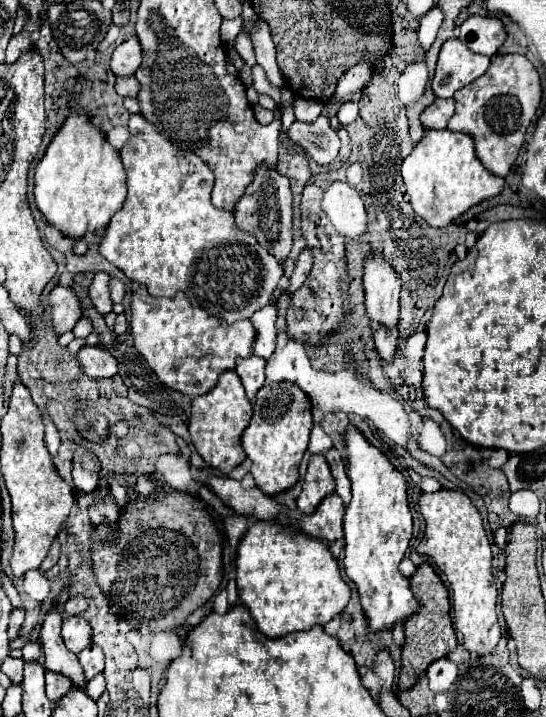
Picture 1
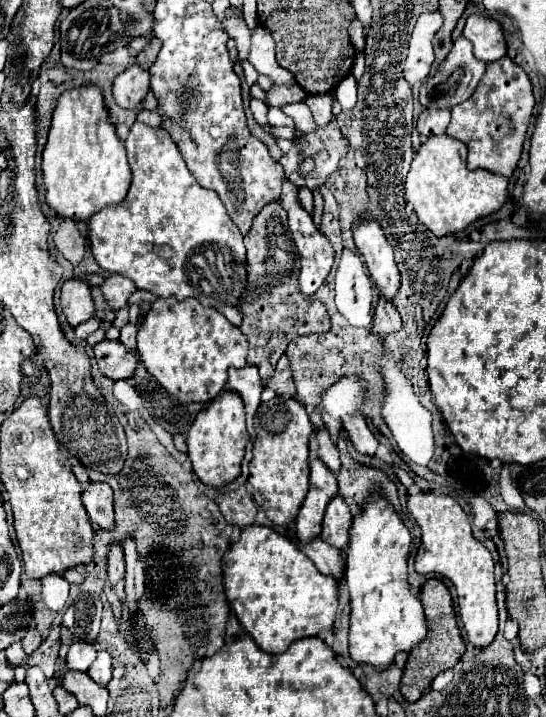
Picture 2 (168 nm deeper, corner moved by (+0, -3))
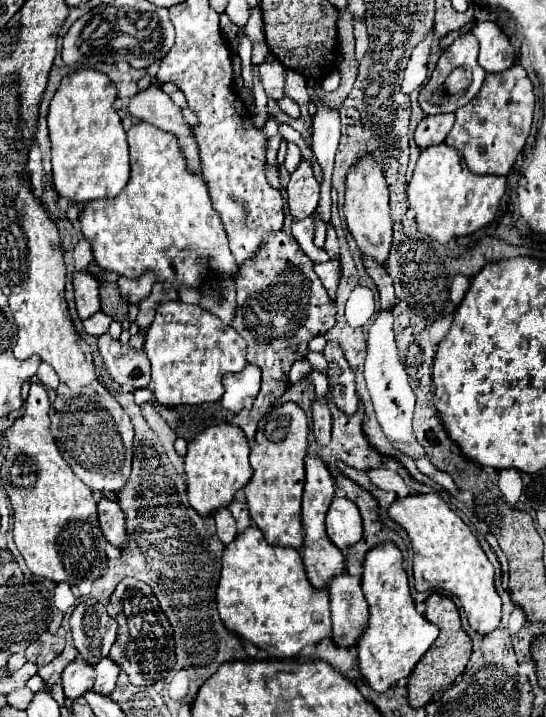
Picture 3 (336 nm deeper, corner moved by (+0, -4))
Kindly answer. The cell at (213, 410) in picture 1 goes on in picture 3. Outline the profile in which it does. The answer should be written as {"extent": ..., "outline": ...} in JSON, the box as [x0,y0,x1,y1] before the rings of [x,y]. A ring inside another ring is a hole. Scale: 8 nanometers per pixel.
{"extent":[184,423,252,515],"outline":[[[232,423],[212,425],[188,443],[188,453],[184,457],[184,469],[188,475],[188,501],[200,515],[210,515],[218,507],[228,505],[234,493],[250,481],[252,467],[248,453],[250,445],[244,431]]]}

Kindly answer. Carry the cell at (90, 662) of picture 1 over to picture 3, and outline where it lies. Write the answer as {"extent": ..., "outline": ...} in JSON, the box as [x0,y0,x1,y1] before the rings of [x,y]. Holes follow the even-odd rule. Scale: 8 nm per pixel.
{"extent":[94,657,120,695],"outline":[[[104,657],[104,659],[100,659],[100,663],[94,665],[94,669],[96,669],[94,691],[100,691],[100,693],[108,695],[116,685],[116,677],[120,673],[120,667],[110,657]]]}

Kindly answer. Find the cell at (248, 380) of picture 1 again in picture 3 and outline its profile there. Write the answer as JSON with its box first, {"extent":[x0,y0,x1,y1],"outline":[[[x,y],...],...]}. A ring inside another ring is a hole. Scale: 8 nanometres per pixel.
{"extent":[220,365,260,413],"outline":[[[246,365],[240,373],[226,373],[222,377],[224,395],[220,399],[220,405],[232,413],[238,413],[242,409],[250,409],[258,391],[260,391],[260,371],[254,365]]]}

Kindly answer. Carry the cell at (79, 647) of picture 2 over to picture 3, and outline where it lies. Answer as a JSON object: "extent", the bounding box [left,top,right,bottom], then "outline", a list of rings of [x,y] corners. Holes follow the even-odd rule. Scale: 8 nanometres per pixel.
{"extent":[62,659,94,699],"outline":[[[74,659],[62,673],[62,687],[68,699],[82,697],[94,685],[94,667],[82,659]]]}

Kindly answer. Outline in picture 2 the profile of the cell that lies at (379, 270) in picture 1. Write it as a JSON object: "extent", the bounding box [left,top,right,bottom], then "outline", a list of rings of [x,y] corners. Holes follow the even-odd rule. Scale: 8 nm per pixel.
{"extent":[352,220,400,300],"outline":[[[360,220],[358,224],[354,224],[352,234],[378,292],[386,300],[392,300],[400,286],[400,272],[394,262],[392,246],[384,236],[384,230],[376,220]]]}

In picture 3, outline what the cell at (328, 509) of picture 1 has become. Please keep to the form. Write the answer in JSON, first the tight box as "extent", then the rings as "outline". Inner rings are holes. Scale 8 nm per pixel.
{"extent":[326,497,362,551],"outline":[[[336,497],[326,515],[326,531],[340,551],[350,549],[358,543],[358,539],[362,539],[362,519],[358,507],[354,507],[350,499]]]}

